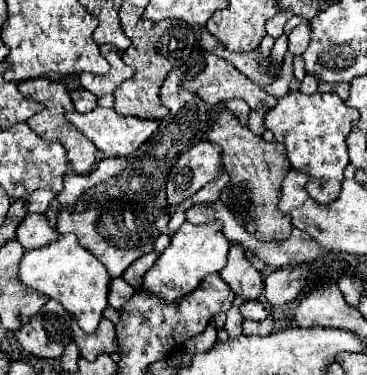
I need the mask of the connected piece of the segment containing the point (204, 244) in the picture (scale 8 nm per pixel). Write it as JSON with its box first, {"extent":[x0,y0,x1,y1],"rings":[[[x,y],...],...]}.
{"extent":[143,221,231,301],"rings":[[[185,221],[171,235],[171,245],[161,253],[161,257],[155,261],[155,265],[145,273],[143,287],[169,301],[185,297],[203,281],[203,277],[207,277],[211,273],[219,273],[223,269],[223,265],[227,263],[229,247],[231,247],[231,243],[223,235],[221,221],[209,221],[209,223],[201,223],[201,225],[191,225],[189,221]]]}

